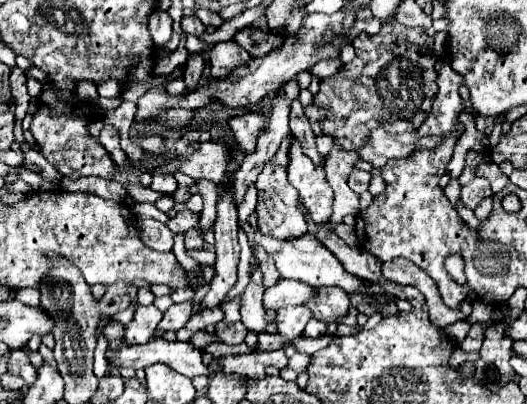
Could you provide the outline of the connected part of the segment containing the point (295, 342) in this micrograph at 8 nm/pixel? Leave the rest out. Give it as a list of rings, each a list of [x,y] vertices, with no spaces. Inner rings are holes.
[[[328,333],[327,335],[318,338],[296,338],[290,341],[290,345],[296,348],[296,351],[301,354],[311,354],[314,355],[319,350],[327,347],[333,338],[337,337],[337,333]]]

